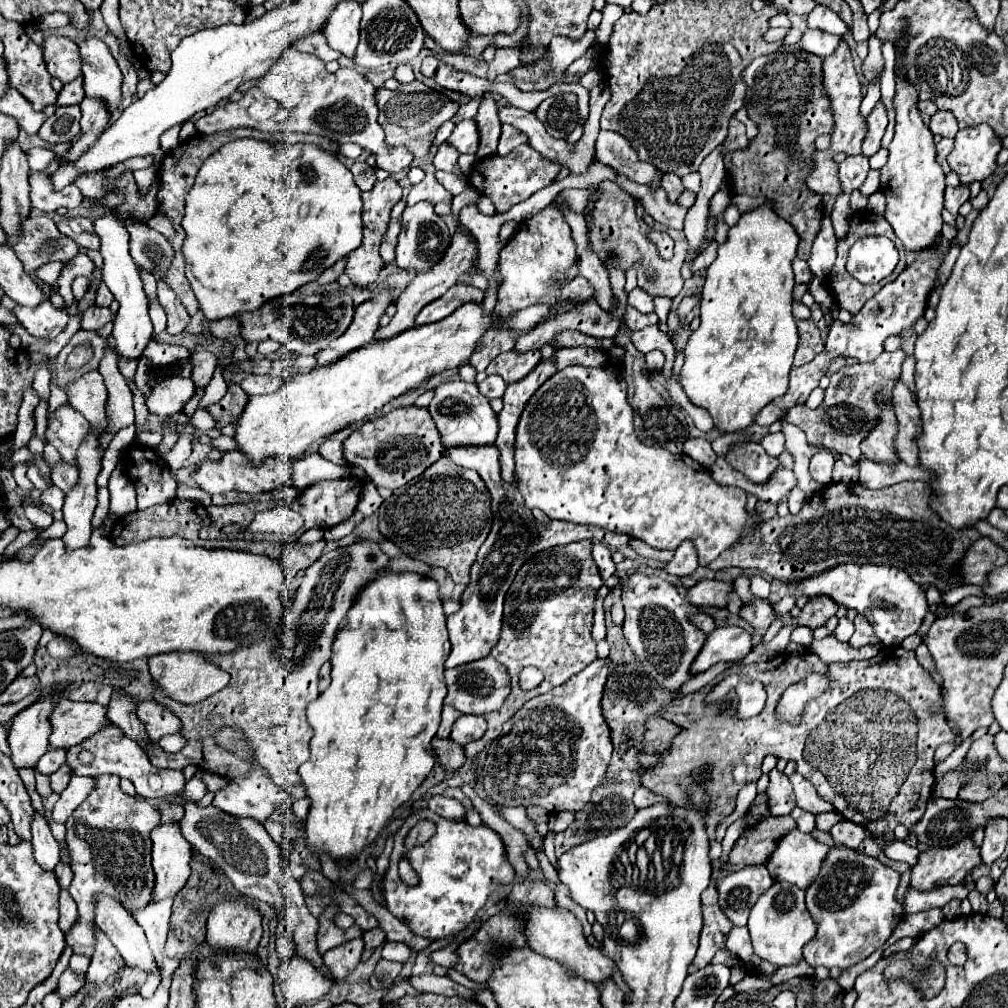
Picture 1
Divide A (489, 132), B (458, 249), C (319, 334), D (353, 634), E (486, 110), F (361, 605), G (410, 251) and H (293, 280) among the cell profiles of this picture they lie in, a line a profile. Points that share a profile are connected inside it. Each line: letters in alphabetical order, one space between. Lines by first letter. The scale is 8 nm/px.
A E
B
C
D F
G
H

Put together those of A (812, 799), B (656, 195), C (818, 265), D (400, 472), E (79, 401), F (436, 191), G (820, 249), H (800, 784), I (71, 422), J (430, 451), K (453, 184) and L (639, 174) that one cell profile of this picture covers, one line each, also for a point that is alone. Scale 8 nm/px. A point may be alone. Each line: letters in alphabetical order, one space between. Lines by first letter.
A H
B
C G
D J
E
F
I
K
L

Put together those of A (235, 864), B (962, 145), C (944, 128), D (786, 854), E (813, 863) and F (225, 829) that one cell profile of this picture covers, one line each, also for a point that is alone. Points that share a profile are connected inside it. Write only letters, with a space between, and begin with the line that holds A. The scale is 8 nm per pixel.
A F
B
C
D E

